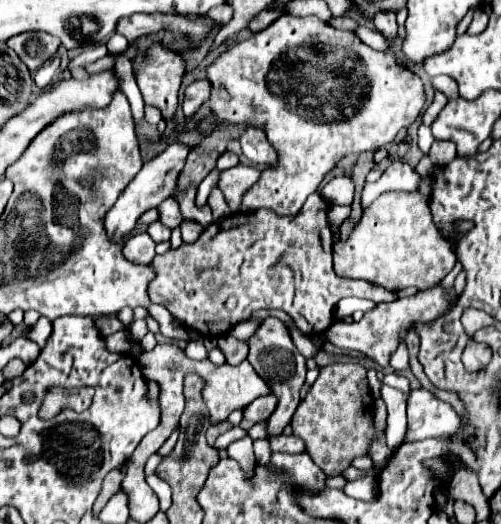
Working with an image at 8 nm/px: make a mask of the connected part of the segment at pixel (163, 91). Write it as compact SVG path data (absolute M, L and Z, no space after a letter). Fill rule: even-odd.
M154 43L148 57L136 57L134 69L144 103L158 107L164 119L172 119L178 107L184 59L160 43Z

